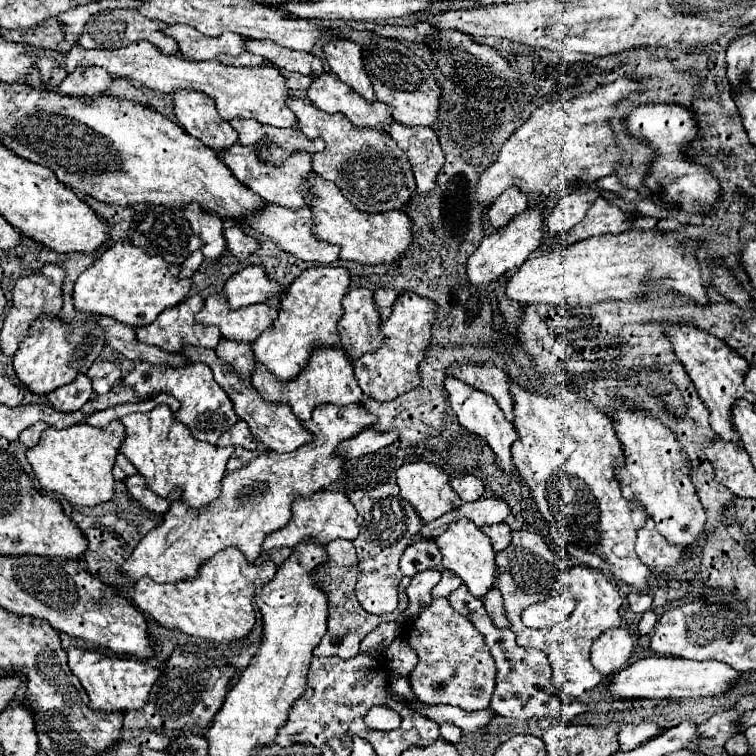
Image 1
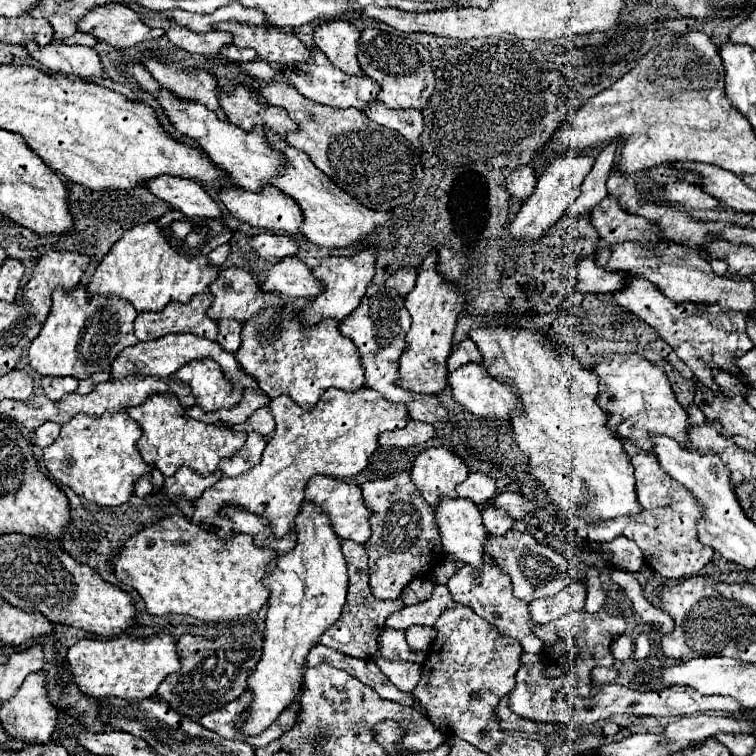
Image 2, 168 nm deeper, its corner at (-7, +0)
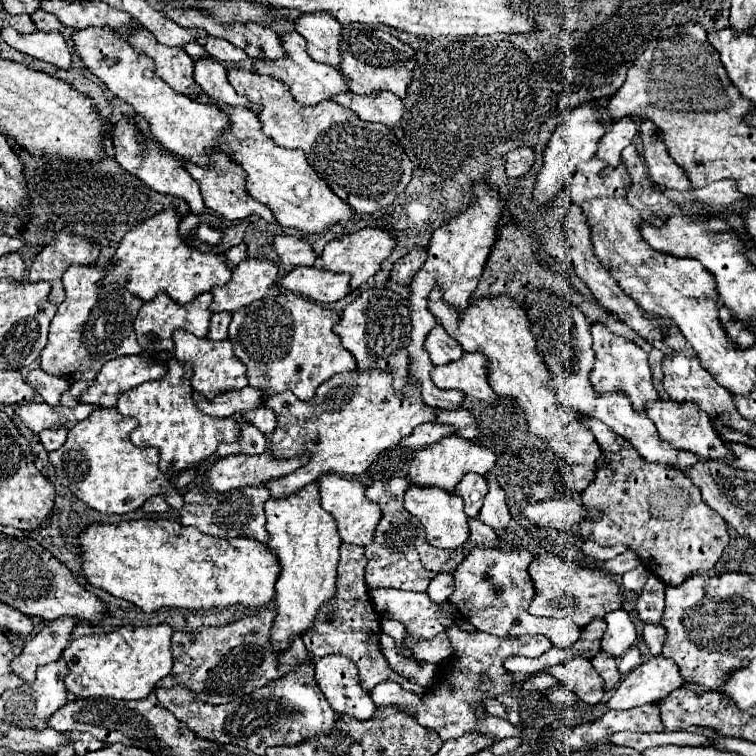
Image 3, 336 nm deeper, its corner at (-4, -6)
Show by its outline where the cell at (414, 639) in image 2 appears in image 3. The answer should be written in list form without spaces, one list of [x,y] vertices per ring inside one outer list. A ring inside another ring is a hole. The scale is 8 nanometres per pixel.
[[[379,588],[379,590],[369,590],[371,600],[375,610],[383,616],[383,618],[393,618],[399,620],[401,624],[405,624],[407,632],[417,638],[417,640],[429,640],[435,634],[443,632],[451,622],[453,622],[453,608],[445,606],[441,608],[439,604],[431,602],[427,592],[405,592],[405,590],[393,590],[393,588]]]

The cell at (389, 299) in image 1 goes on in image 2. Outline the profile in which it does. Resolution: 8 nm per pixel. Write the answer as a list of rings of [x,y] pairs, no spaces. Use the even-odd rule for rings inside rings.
[[[400,268],[398,272],[394,272],[394,274],[386,280],[386,284],[388,284],[388,286],[394,286],[394,288],[400,292],[400,296],[406,296],[406,294],[414,288],[416,276],[418,276],[418,270],[416,270],[416,268]]]

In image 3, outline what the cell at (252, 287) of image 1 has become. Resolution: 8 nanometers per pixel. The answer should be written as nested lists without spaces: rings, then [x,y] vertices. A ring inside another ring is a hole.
[[[295,266],[279,286],[319,304],[331,304],[349,294],[349,274],[335,274],[313,266]]]

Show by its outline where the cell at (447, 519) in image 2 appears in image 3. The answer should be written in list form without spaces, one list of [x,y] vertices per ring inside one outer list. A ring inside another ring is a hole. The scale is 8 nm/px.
[[[415,484],[409,486],[405,494],[405,510],[409,514],[417,516],[427,532],[427,542],[435,548],[447,548],[455,550],[459,546],[465,546],[469,540],[469,516],[463,510],[461,498],[457,498],[451,492],[445,492],[441,488],[419,488]]]

